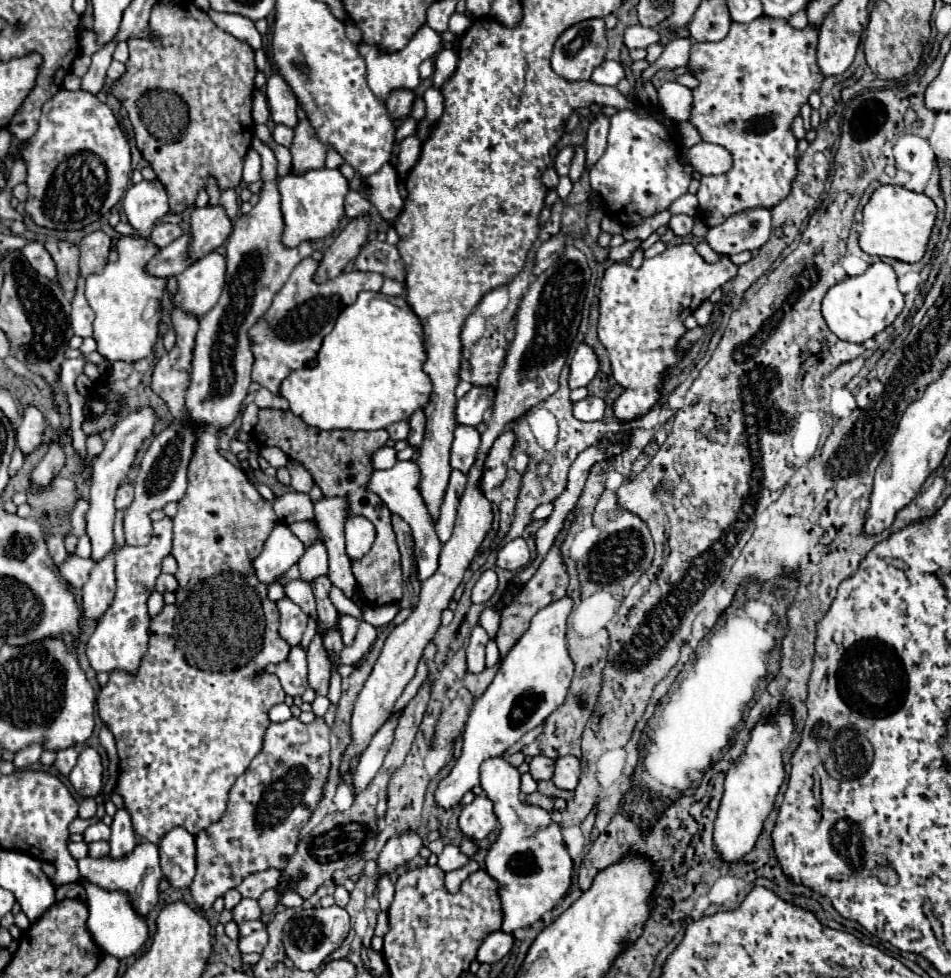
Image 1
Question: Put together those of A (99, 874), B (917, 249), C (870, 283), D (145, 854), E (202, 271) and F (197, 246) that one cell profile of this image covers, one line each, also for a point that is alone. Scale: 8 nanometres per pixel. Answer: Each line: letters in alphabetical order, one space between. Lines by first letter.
A D
B
C
E
F

